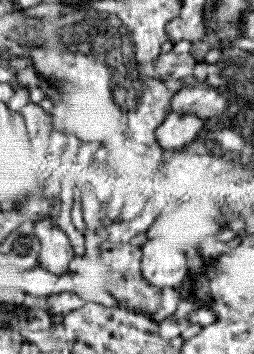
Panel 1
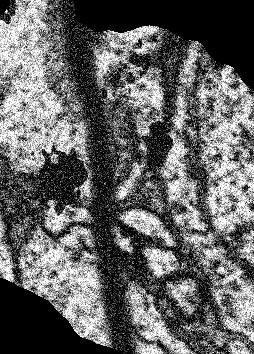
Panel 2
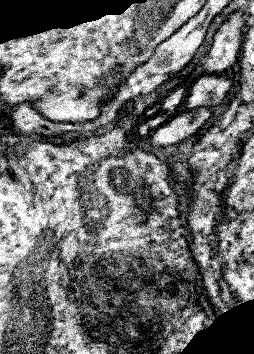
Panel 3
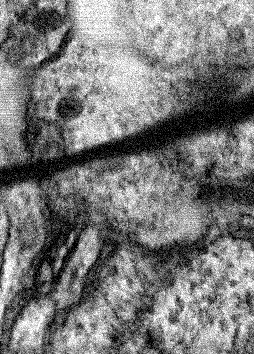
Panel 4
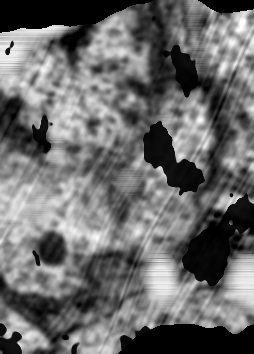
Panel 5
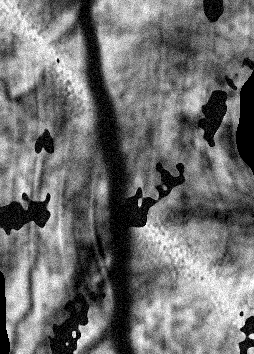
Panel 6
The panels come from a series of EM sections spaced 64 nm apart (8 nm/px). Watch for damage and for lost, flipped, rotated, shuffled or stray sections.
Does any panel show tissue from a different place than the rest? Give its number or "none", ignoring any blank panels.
1

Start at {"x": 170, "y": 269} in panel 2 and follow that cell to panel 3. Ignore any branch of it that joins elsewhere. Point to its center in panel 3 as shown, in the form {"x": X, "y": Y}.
{"x": 206, "y": 93}

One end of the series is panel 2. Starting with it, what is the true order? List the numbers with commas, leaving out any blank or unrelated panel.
2, 3, 6, 4, 5

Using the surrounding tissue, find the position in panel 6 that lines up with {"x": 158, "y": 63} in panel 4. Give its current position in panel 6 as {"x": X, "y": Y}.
{"x": 128, "y": 29}

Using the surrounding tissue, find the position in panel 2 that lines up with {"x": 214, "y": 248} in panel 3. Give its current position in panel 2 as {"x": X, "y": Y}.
{"x": 199, "y": 115}

